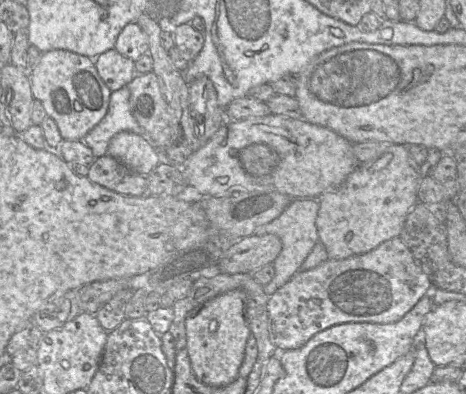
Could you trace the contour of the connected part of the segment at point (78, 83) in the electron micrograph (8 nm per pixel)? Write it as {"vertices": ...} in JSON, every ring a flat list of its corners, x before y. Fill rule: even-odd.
{"vertices":[[63,49,50,50,42,53,38,64,29,69,28,74,33,97,41,101,47,115,55,120,64,140,83,140,107,113,112,91,98,74,90,57]]}

